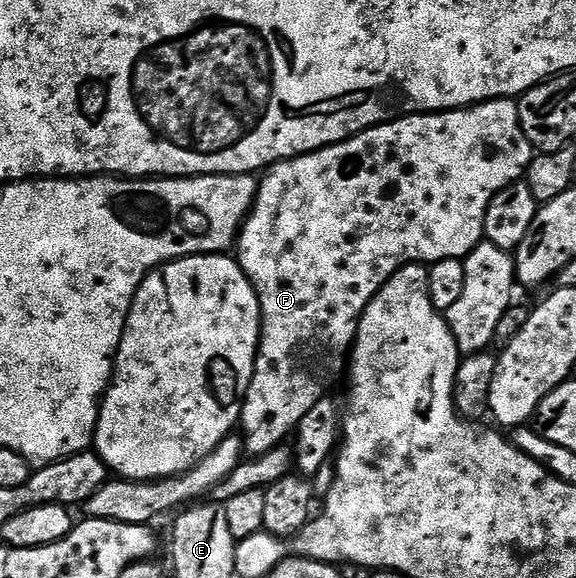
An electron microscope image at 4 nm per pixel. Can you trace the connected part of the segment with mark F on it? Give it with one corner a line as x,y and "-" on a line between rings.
490,99
487,103
476,103
474,107
461,107
458,111
437,111
429,115
404,115
397,119
392,119
386,123
379,123
376,127
368,127
366,131
359,135
354,135
352,139
346,139
340,143
330,143
328,147
323,147
320,151
310,151
308,155
294,155
291,159
281,159
278,163
271,164
266,168
265,174
259,179
259,192
255,194
255,204
251,206
251,211
247,218
243,220
243,225
237,240
237,262
239,268
245,273
245,277
253,285
255,296
259,299
259,318
261,320
261,330
259,332
259,353
255,357
255,372
253,373
253,381
247,390
247,397
243,401
243,413
241,416
241,438
248,456
254,457
269,453
269,449
280,446
284,442
283,439
292,434
295,428
299,426
301,417
305,417
305,413
309,413
309,409
313,409
313,405
317,405
317,401
321,401
328,394
327,391
335,382
344,378
345,372
349,367
349,356
351,346
355,344
355,334
359,328
359,318
365,313
365,309
371,304
371,299
394,275
399,272
401,267
407,266
409,263
422,263
430,265
437,261
445,261
446,259
462,259
465,260
467,255
479,243
484,242
485,236
485,209
489,209
489,201
493,201
493,197
497,197
497,193
505,190
507,186
520,182
527,174
527,166
531,164
533,158
533,150
530,141
525,137
525,132
521,129
521,120
518,117
518,105
515,99

